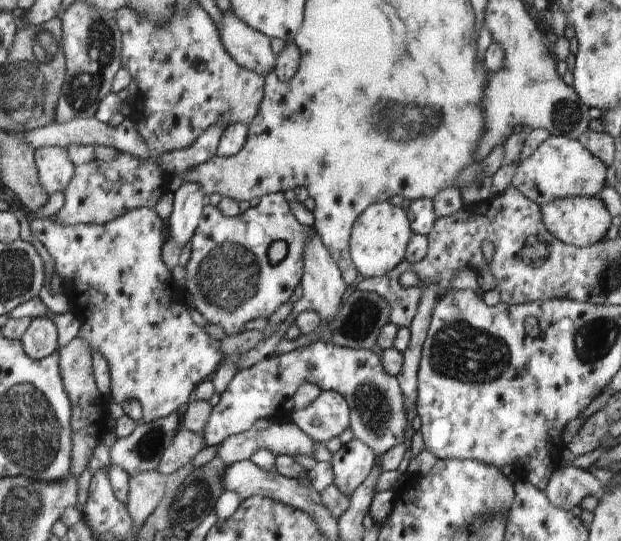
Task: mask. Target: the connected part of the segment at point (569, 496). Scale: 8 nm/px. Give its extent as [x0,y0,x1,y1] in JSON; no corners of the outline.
[544,465,603,509]

